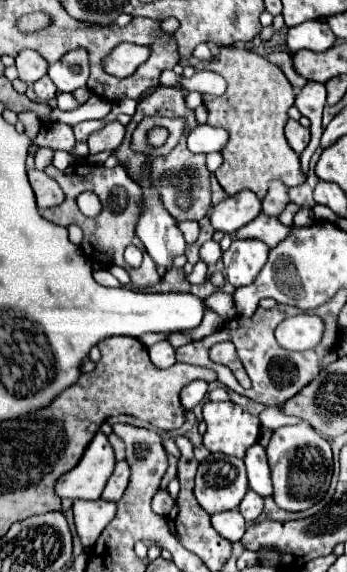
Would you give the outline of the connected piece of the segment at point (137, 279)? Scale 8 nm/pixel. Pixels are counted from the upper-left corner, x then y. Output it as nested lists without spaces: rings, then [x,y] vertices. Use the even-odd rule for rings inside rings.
[[[143,255],[141,267],[137,267],[137,269],[129,267],[127,271],[129,271],[131,283],[133,283],[135,287],[151,287],[151,285],[155,285],[155,283],[161,279],[161,277],[157,275],[155,263],[153,263],[153,259],[151,259],[149,255]]]

